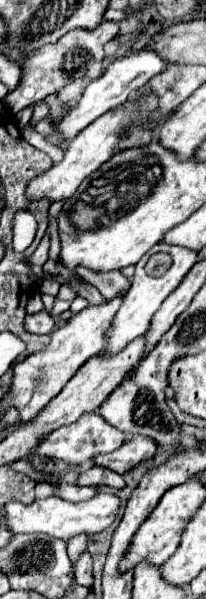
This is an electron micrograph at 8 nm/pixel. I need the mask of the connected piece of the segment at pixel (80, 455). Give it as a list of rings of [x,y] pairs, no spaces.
[[[88,412],[86,416],[80,416],[78,422],[50,432],[50,436],[46,436],[46,440],[42,440],[42,444],[38,444],[34,454],[50,456],[56,460],[64,460],[72,466],[80,466],[80,464],[90,462],[98,454],[114,452],[114,448],[118,448],[118,444],[122,444],[122,440],[124,440],[124,432],[118,432],[114,426],[106,424],[106,420],[102,420],[102,416],[98,412]]]

